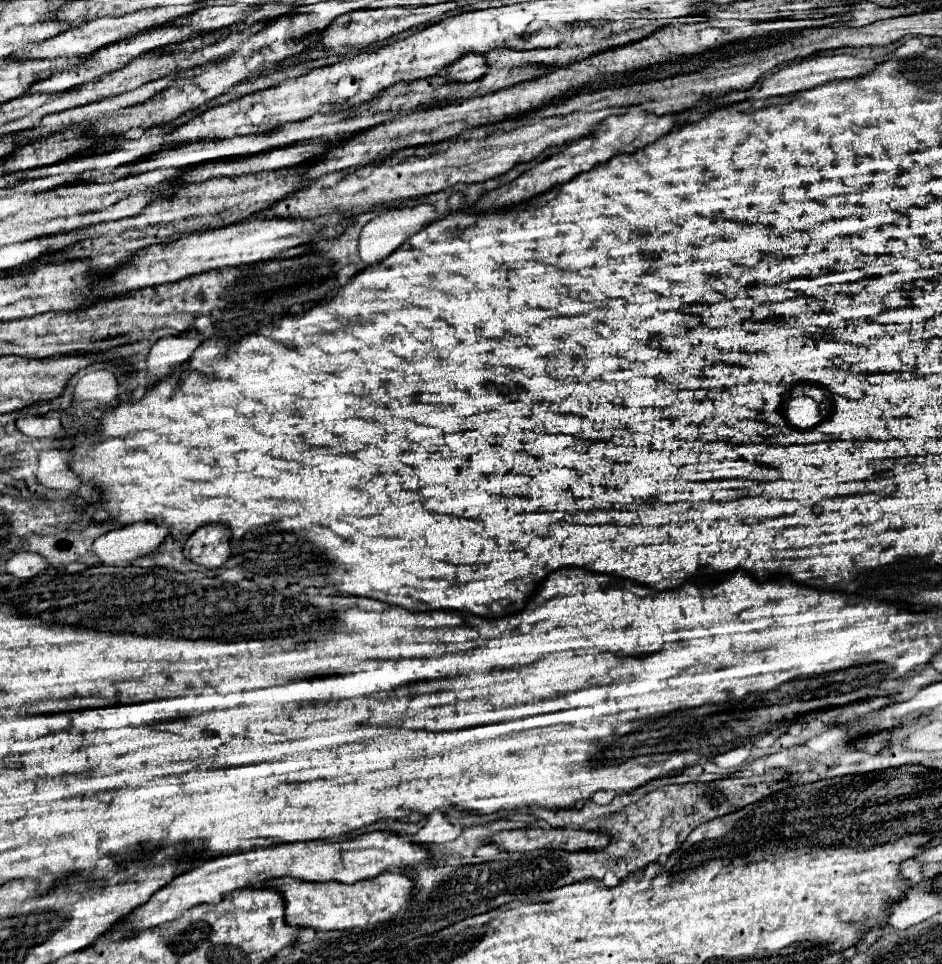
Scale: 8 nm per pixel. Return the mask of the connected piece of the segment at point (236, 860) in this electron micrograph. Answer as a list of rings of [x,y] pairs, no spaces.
[[[374,831],[360,835],[350,841],[308,841],[308,843],[282,843],[276,847],[254,849],[248,853],[216,857],[212,861],[202,863],[200,867],[186,871],[172,879],[168,887],[162,887],[152,895],[152,899],[140,907],[136,907],[124,921],[122,927],[130,927],[134,931],[144,931],[166,921],[172,921],[182,911],[192,909],[202,903],[220,903],[226,893],[236,889],[252,889],[262,887],[262,883],[276,877],[294,877],[300,881],[338,881],[338,883],[356,883],[362,879],[372,879],[382,871],[392,871],[394,867],[406,867],[412,863],[424,863],[428,851],[422,845],[404,841],[402,837],[388,831]]]

